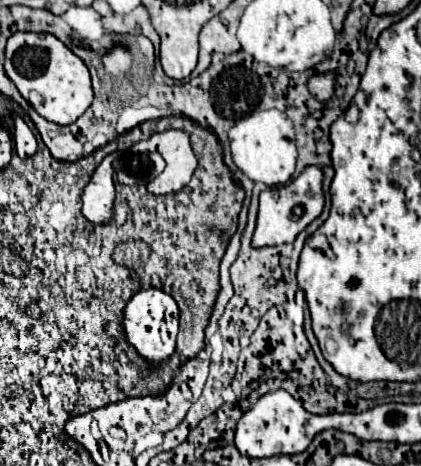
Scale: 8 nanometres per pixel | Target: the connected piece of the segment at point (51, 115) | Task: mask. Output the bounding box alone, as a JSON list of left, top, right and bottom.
[5,33,93,125]

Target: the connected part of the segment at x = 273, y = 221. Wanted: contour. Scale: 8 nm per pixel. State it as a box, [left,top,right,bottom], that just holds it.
[253,167,325,247]

